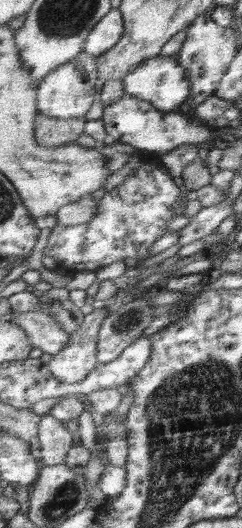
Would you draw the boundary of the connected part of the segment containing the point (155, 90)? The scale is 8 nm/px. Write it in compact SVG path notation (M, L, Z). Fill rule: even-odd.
M159 56L142 63L138 69L124 78L128 94L150 100L154 107L166 112L183 109L183 103L190 97L193 90L193 81L190 72L180 64L177 56Z

